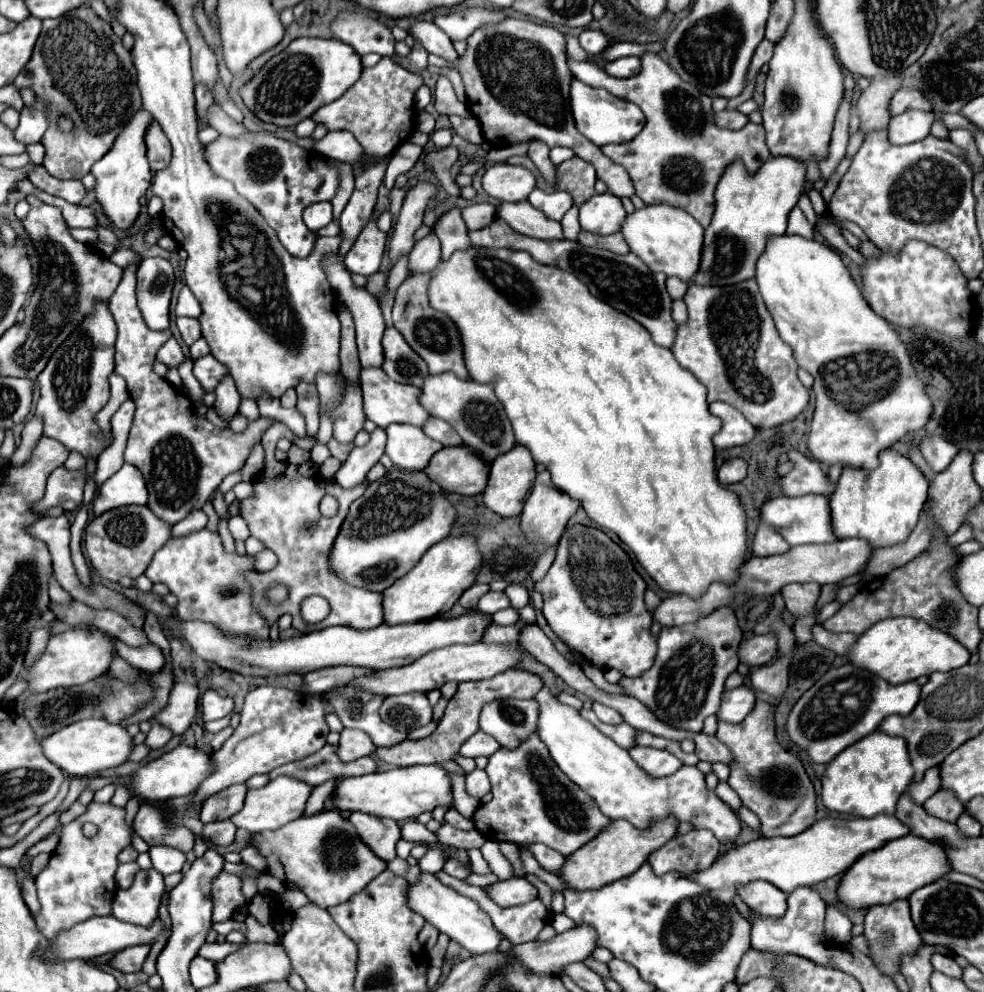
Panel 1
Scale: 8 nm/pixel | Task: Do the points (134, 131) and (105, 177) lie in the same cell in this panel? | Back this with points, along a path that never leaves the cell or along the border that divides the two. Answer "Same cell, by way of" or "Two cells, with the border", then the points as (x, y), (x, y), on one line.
Same cell, by way of (116, 178)

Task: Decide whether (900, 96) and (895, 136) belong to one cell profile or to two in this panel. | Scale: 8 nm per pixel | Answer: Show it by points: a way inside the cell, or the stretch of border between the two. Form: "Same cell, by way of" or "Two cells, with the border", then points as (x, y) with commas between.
Two cells, with the border (891, 116), (901, 115), (902, 113), (911, 110), (931, 112)

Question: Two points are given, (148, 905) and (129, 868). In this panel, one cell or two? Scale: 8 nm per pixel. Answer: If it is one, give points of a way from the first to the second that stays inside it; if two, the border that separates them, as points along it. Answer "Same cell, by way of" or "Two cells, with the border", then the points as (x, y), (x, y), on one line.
Two cells, with the border (118, 889), (129, 889), (129, 886), (132, 884), (134, 875), (136, 875), (136, 873), (139, 870), (141, 870)

